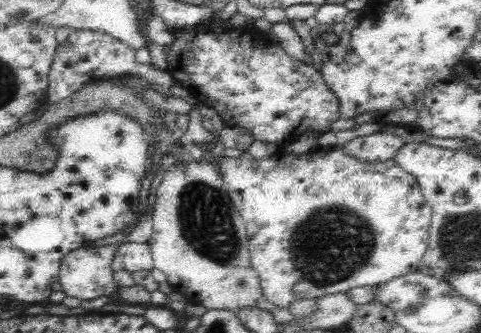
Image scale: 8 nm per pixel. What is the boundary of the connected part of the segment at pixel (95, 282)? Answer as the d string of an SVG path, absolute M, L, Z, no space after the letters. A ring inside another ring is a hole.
M117 244L107 246L79 246L68 252L60 262L59 279L63 287L62 291L67 297L75 297L81 300L93 300L102 296L109 297L119 290L114 280L114 271L111 268L113 252L117 251Z

